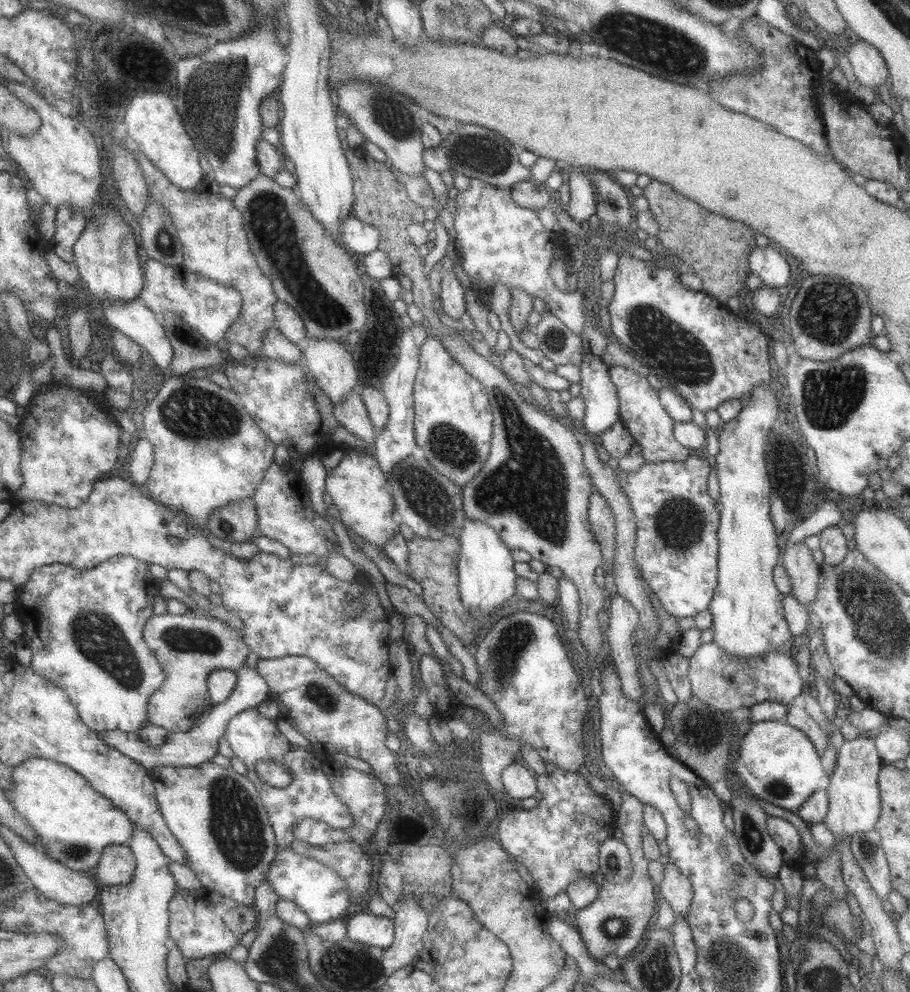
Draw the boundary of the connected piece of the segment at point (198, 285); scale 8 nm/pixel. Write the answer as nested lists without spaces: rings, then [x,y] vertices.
[[[154,258],[145,262],[145,289],[140,299],[162,317],[167,312],[177,312],[212,344],[225,345],[228,331],[244,312],[244,301],[237,288],[222,286],[208,277],[184,267],[171,267]]]

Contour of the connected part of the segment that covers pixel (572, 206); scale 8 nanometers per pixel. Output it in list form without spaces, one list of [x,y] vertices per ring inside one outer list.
[[[585,169],[579,170],[577,175],[570,175],[568,178],[571,200],[568,204],[567,213],[571,215],[571,219],[583,224],[596,208],[595,187],[591,184],[591,179],[585,175]]]

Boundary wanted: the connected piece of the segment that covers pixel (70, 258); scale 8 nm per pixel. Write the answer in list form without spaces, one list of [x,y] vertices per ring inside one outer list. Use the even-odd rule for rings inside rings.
[[[61,206],[56,216],[57,232],[54,236],[54,252],[65,261],[65,263],[74,264],[75,246],[80,239],[88,220],[85,220],[84,214],[75,212],[71,206]]]

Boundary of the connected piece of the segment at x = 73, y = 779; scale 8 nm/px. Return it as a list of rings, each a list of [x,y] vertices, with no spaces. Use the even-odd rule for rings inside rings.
[[[35,758],[27,760],[24,764],[14,768],[14,774],[12,777],[12,792],[6,792],[11,800],[12,806],[15,808],[15,811],[24,819],[27,820],[27,823],[37,832],[37,836],[41,838],[41,844],[45,846],[45,852],[49,856],[53,856],[57,862],[65,864],[74,871],[80,871],[84,873],[94,874],[98,864],[100,863],[100,857],[103,854],[105,848],[110,845],[129,845],[131,844],[131,839],[133,839],[134,829],[136,828],[135,824],[128,818],[128,815],[119,808],[116,808],[114,802],[109,800],[107,796],[97,793],[89,784],[88,781],[78,774],[75,770],[69,768],[69,766],[60,764],[55,760],[45,759],[45,758]]]

